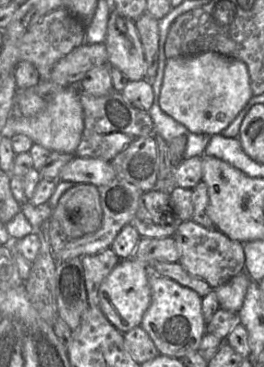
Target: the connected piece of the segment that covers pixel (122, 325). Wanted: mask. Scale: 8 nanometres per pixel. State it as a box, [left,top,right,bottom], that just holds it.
[99,258,151,332]

